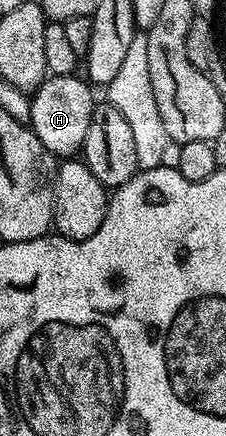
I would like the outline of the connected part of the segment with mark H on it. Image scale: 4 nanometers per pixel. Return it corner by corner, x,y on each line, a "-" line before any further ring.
48,75
42,86
30,97
31,131
41,138
41,146
49,150
56,158
71,158
82,153
85,133
89,130
89,118
97,103
92,85
82,75

